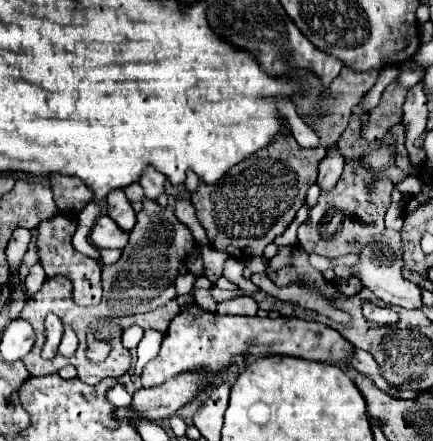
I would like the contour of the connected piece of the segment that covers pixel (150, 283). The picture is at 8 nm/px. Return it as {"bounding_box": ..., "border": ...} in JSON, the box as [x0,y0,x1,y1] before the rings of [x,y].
{"bounding_box":[104,198,194,302],"border":[[[144,198],[142,212],[138,222],[130,232],[128,246],[122,250],[122,256],[116,264],[104,268],[104,300],[120,298],[162,298],[162,302],[176,296],[174,278],[178,274],[180,262],[186,258],[188,248],[194,246],[194,240],[188,228],[174,216],[170,208],[160,208],[156,202]]]}

